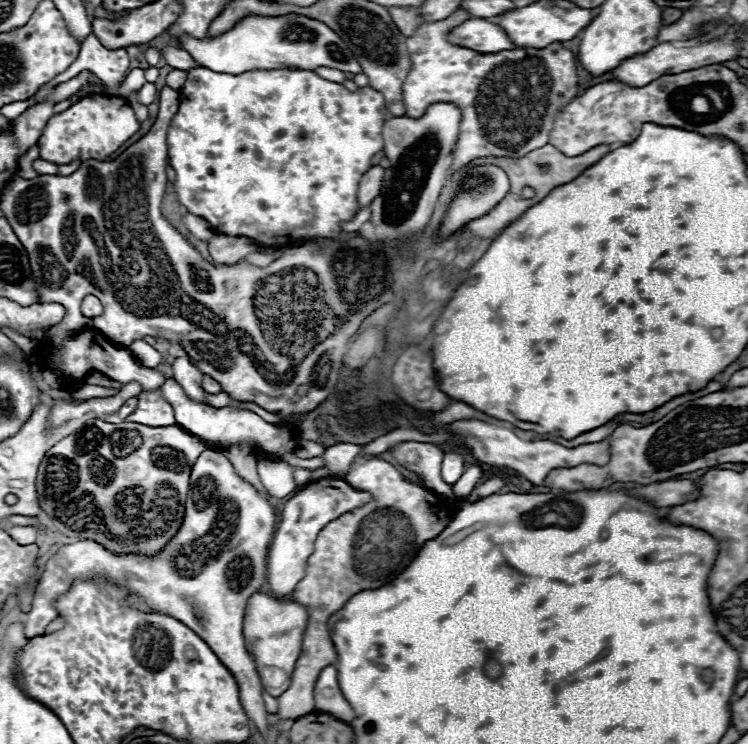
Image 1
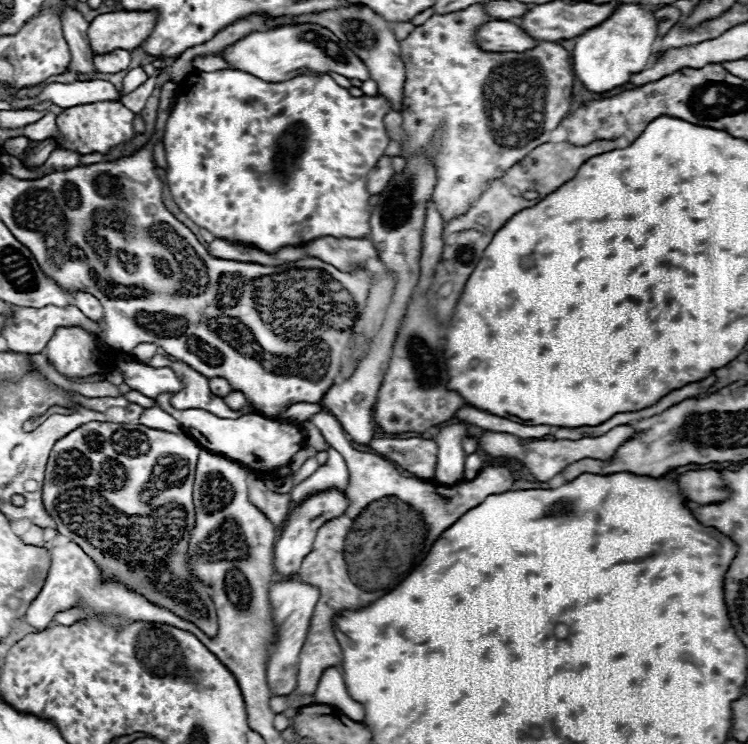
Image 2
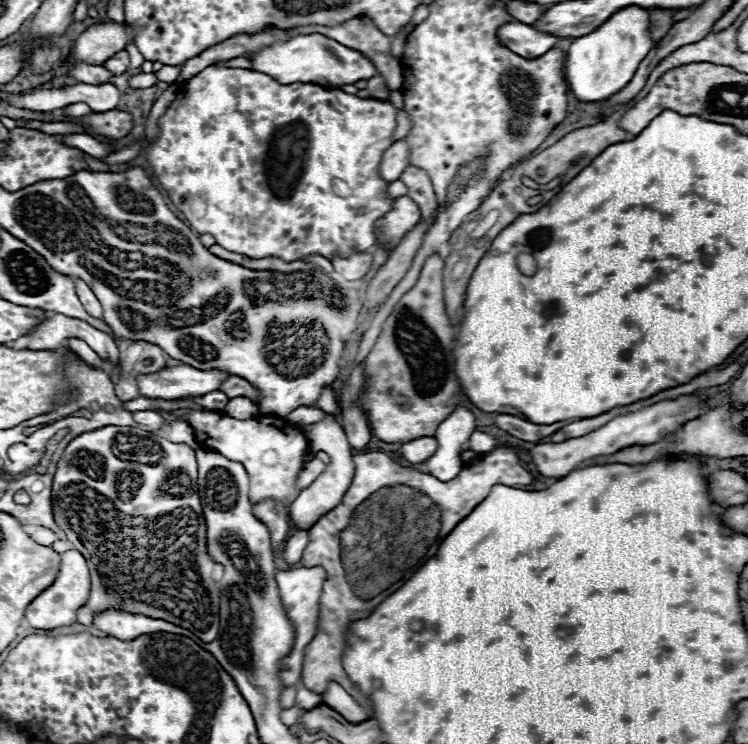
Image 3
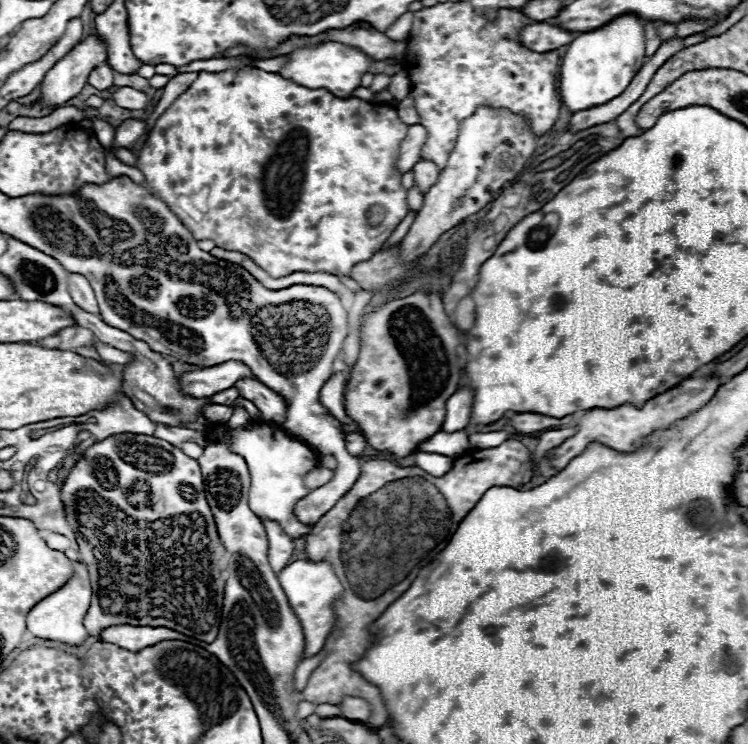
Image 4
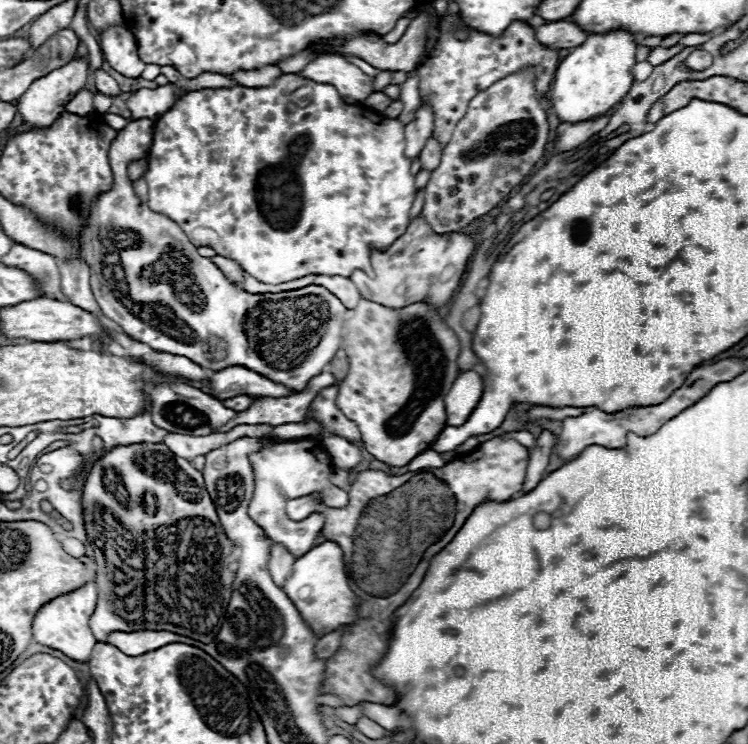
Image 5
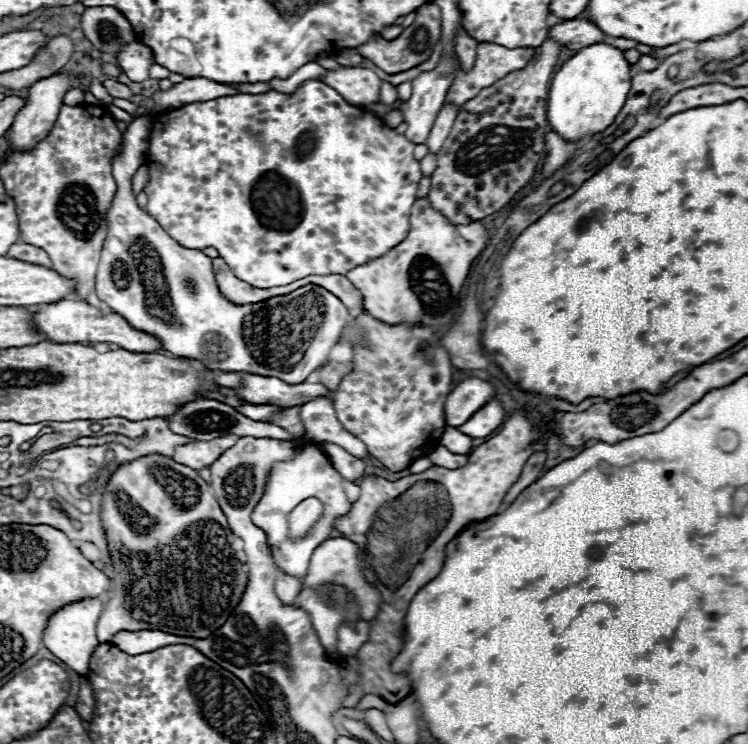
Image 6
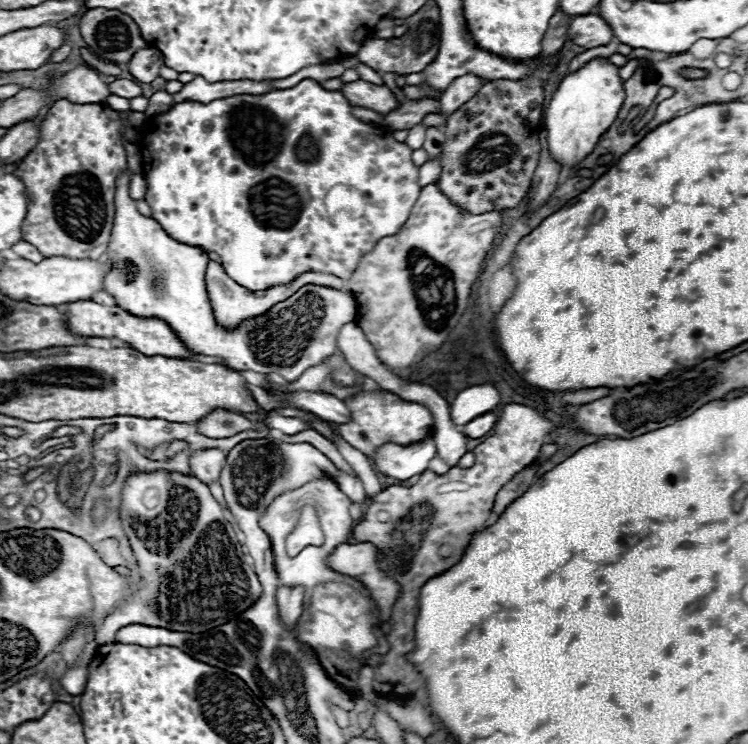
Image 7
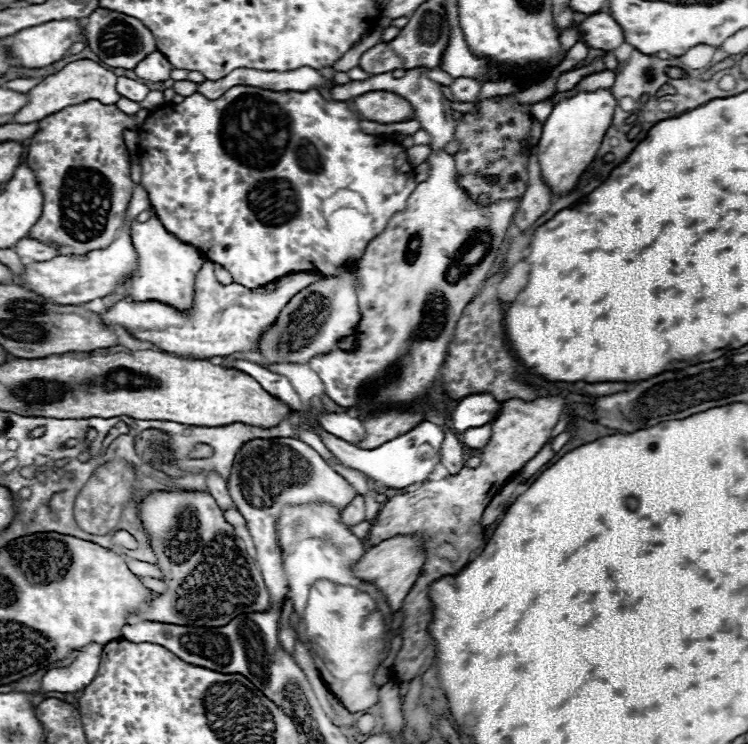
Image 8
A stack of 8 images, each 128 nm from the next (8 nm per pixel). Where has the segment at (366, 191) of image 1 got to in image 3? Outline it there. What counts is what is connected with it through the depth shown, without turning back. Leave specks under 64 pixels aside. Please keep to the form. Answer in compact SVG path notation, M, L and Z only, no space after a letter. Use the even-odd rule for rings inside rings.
M406 140L394 142L394 144L384 152L384 158L382 158L382 164L380 164L380 174L382 174L382 178L384 178L386 182L398 180L400 174L410 166L408 156L410 156L410 148L408 148Z

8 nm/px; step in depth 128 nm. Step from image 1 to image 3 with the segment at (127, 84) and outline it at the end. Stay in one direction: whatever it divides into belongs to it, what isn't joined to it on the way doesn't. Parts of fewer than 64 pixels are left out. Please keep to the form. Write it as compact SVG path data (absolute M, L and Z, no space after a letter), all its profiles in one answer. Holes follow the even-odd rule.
M150 72L150 74L136 74L136 76L132 76L130 78L130 86L132 88L150 88L150 86L154 86L158 82L158 78L156 78L156 74L154 72Z

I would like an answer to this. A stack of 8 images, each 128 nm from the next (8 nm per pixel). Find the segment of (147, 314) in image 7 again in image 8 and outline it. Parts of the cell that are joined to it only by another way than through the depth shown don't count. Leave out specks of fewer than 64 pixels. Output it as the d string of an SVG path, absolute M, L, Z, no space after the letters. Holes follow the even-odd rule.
M150 218L148 222L134 220L130 226L130 236L138 252L138 272L124 282L124 288L128 290L132 300L158 300L178 310L188 310L194 298L194 276L204 262L202 252L172 236L158 218ZM356 268L346 270L340 276L324 276L322 280L300 290L280 312L276 324L262 336L260 354L266 362L308 362L312 356L326 354L336 348L336 342L354 334L360 310L358 310L358 274Z

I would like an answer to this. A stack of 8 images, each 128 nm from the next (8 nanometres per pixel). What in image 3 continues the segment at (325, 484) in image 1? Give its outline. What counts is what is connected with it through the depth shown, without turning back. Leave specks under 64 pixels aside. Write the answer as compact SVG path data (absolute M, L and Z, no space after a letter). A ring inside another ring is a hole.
M296 530L294 536L288 538L286 542L286 548L282 550L282 558L288 562L288 564L296 564L300 558L302 558L302 552L308 544L308 532L306 530Z

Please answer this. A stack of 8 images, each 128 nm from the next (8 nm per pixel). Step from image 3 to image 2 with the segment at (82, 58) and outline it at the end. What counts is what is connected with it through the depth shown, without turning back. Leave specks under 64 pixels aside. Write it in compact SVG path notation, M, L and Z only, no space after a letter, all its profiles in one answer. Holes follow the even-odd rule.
M110 12L96 16L88 26L92 54L110 54L118 48L138 48L156 24L156 12Z

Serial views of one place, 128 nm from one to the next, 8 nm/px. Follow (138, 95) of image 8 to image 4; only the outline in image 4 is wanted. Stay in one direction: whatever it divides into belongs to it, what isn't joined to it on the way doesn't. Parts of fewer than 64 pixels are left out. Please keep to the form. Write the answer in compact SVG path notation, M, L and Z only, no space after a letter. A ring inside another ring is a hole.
M98 66L90 72L88 84L92 84L98 90L108 90L112 88L112 76L114 76L114 70L110 66Z

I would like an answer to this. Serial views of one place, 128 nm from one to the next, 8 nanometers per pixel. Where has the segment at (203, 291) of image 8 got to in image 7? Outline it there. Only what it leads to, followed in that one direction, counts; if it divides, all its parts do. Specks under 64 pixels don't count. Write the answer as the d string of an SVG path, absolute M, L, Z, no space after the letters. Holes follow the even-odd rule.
M210 262L208 264L208 270L206 270L206 290L208 290L208 296L210 296L210 306L214 308L214 318L218 320L218 324L222 324L222 328L226 330L234 330L238 328L238 324L250 320L250 318L258 318L262 314L266 314L274 304L290 298L296 290L300 290L302 286L306 284L320 284L320 286L328 286L328 288L338 288L338 290L346 290L346 282L332 276L332 274L322 274L322 272L306 272L302 276L298 276L296 280L292 280L290 284L284 284L284 286L278 286L278 288L268 288L268 290L260 290L260 292L252 292L252 290L246 290L242 288L240 284L236 284L234 280L230 280L224 272L224 268L216 262ZM80 300L74 304L66 306L68 314L68 326L74 334L80 336L92 336L92 338L118 338L122 342L128 342L132 348L146 356L182 356L182 358L192 358L196 352L190 352L186 344L176 336L176 332L158 318L142 318L126 312L124 308L118 306L102 306L92 300Z

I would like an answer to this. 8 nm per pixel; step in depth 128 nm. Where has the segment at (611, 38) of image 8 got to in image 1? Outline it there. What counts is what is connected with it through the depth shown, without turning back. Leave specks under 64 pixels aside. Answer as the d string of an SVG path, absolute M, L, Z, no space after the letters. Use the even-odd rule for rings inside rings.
M470 18L458 28L454 28L450 32L450 42L464 46L464 48L472 48L476 52L484 52L484 54L496 54L502 50L518 48L508 38L502 26L488 22L484 18Z

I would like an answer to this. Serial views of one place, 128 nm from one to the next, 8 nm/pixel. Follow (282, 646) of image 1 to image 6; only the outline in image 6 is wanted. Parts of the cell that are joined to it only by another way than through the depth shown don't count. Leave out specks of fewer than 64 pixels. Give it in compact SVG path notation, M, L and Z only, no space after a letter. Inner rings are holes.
M330 538L330 540L322 542L314 550L308 574L304 578L304 586L318 588L322 584L342 584L342 586L346 586L350 590L350 594L356 598L356 602L360 604L362 620L374 620L374 616L378 616L378 610L380 610L380 604L382 604L382 596L366 580L364 572L362 572L362 550L354 542L350 542L346 538Z

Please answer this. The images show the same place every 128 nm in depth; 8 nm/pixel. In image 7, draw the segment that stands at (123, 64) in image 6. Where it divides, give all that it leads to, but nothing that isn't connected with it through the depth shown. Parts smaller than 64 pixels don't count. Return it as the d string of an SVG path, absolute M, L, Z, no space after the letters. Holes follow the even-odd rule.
M144 48L144 50L138 50L132 56L132 60L128 64L128 70L132 72L132 76L136 80L150 84L152 80L156 80L160 76L162 66L164 66L162 52L158 52L156 48Z

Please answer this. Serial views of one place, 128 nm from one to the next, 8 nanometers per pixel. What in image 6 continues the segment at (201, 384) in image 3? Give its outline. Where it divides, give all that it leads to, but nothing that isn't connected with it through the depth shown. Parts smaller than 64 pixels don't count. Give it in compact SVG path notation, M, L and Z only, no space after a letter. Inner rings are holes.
M244 374L244 388L236 390L244 402L250 404L274 404L280 408L302 406L318 396L328 396L330 390L316 382L302 382L302 384L286 384L272 376L258 376L258 374Z

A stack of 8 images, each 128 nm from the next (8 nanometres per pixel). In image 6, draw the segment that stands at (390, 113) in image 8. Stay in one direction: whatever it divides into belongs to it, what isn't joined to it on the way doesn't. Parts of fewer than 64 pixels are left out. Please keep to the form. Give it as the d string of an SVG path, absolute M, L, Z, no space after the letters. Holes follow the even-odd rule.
M342 68L338 72L328 70L324 82L330 84L352 106L368 106L380 102L382 80L366 68Z

